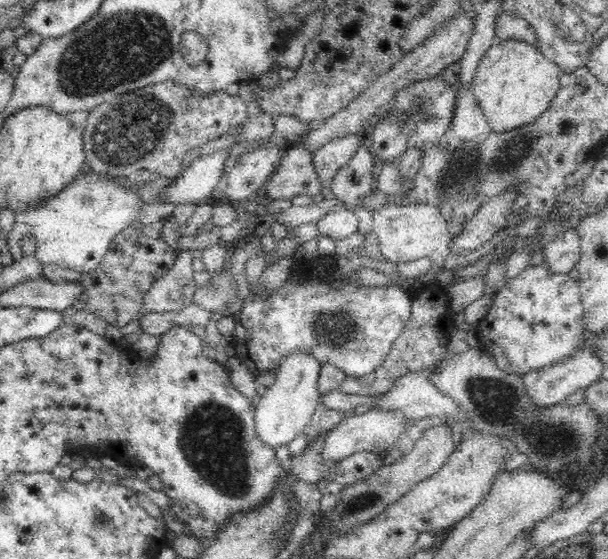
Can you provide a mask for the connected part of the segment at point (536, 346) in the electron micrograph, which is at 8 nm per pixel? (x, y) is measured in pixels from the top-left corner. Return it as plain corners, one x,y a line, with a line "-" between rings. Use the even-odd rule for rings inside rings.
545,262
526,266
515,278
506,281
505,285
492,296
492,300
486,316
478,321
475,330
479,345
483,345
485,351
491,351
495,364
506,374
523,377
533,369
545,369
561,361
567,361
566,359
586,340
586,329
582,321
584,307
577,280
566,273
551,271

